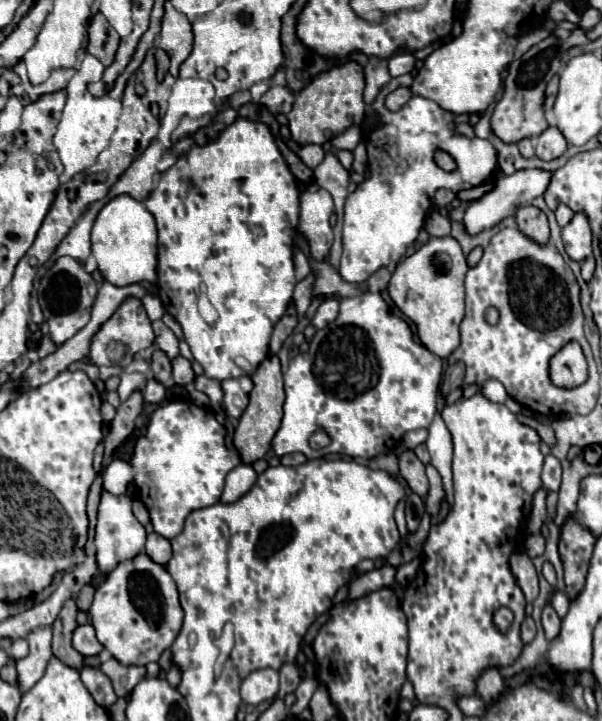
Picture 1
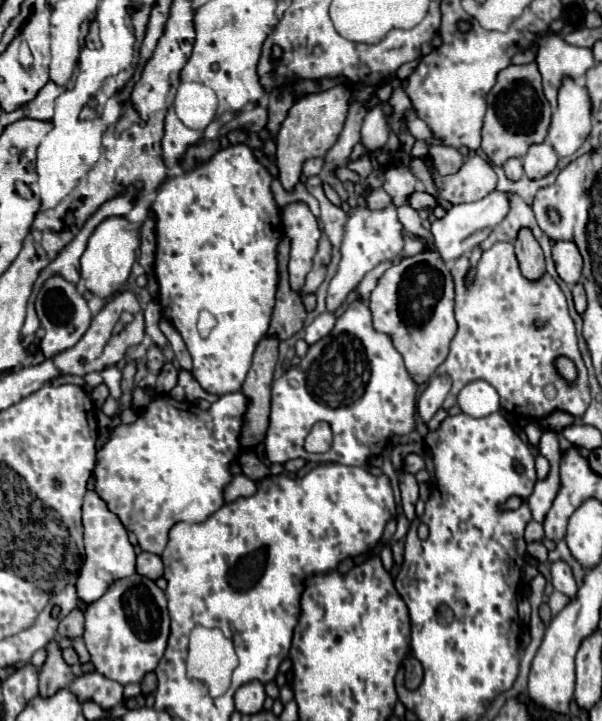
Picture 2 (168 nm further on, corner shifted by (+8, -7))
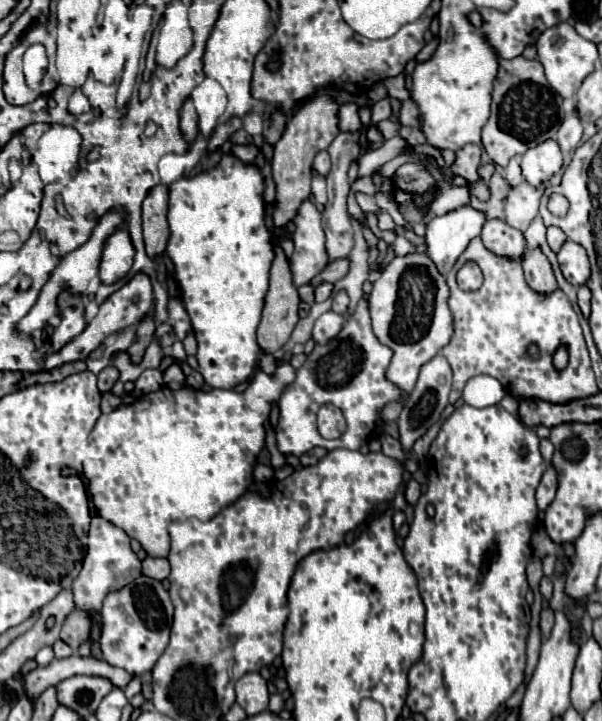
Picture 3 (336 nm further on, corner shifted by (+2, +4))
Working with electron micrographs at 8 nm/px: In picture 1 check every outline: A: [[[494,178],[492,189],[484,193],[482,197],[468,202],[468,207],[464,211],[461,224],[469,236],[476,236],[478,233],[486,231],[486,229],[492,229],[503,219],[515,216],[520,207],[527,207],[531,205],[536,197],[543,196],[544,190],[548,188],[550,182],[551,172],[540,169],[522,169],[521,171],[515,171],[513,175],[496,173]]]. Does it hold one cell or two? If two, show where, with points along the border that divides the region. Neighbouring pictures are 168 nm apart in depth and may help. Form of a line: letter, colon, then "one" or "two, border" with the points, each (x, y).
A: one

